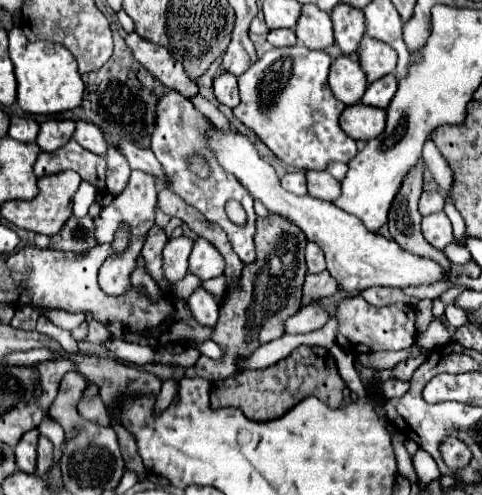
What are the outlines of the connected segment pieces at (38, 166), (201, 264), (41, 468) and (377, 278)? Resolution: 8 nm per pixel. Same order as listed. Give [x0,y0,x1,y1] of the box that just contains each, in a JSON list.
[[34,140,106,194],[190,238,224,282],[36,436,54,478],[210,130,450,294]]

